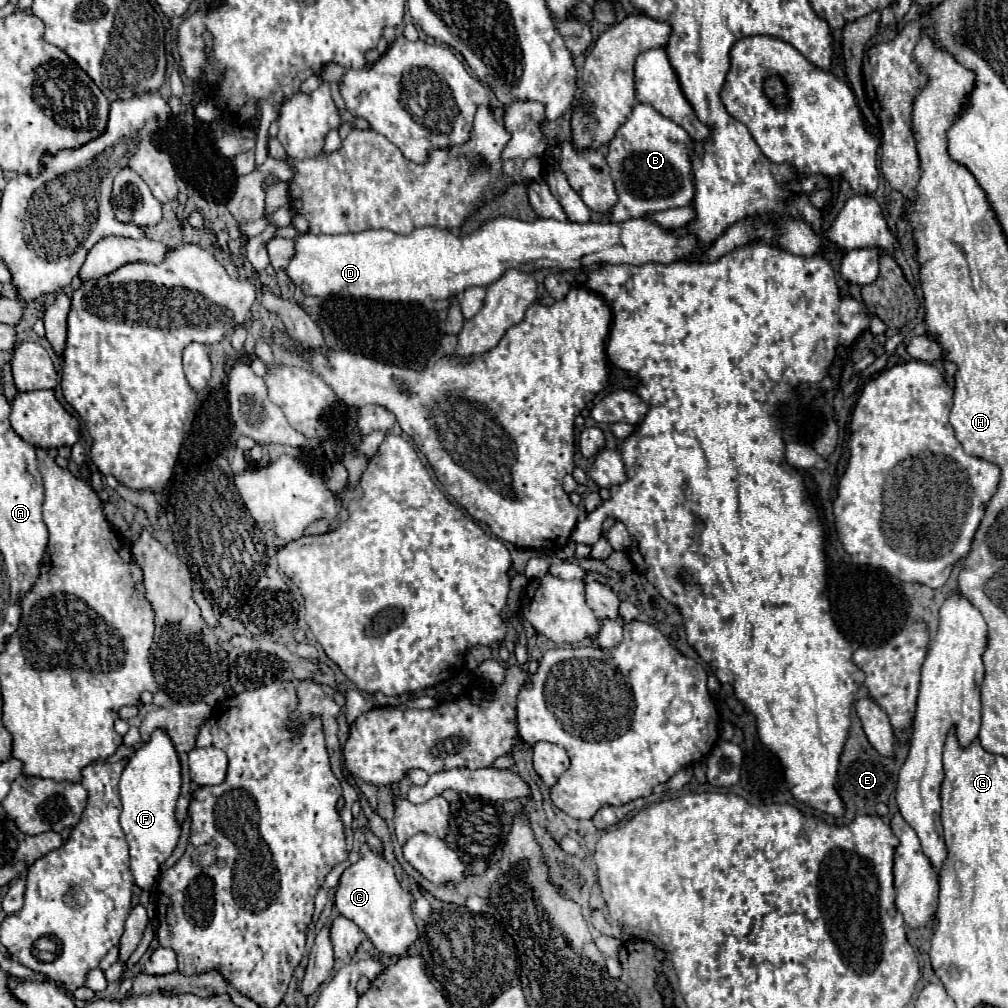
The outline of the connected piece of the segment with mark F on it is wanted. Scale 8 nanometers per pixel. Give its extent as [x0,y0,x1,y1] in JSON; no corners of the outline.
[120,730,182,890]

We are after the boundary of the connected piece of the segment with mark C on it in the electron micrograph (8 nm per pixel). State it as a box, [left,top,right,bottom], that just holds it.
[334,844,418,956]

